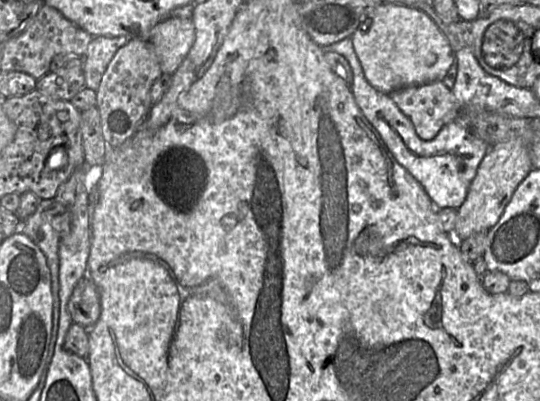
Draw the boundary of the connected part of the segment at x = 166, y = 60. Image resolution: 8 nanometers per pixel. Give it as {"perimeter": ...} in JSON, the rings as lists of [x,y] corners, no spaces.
{"perimeter":[[[169,17],[159,22],[148,40],[159,58],[162,72],[172,75],[184,61],[196,39],[191,18]]]}

